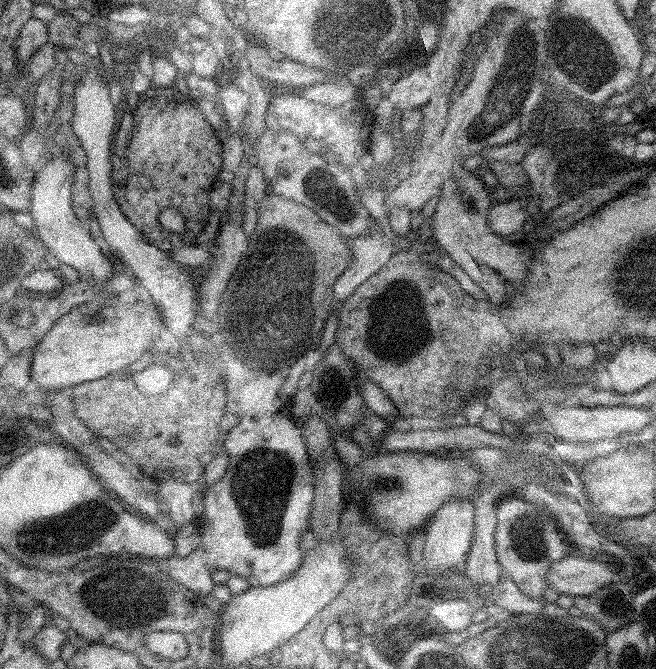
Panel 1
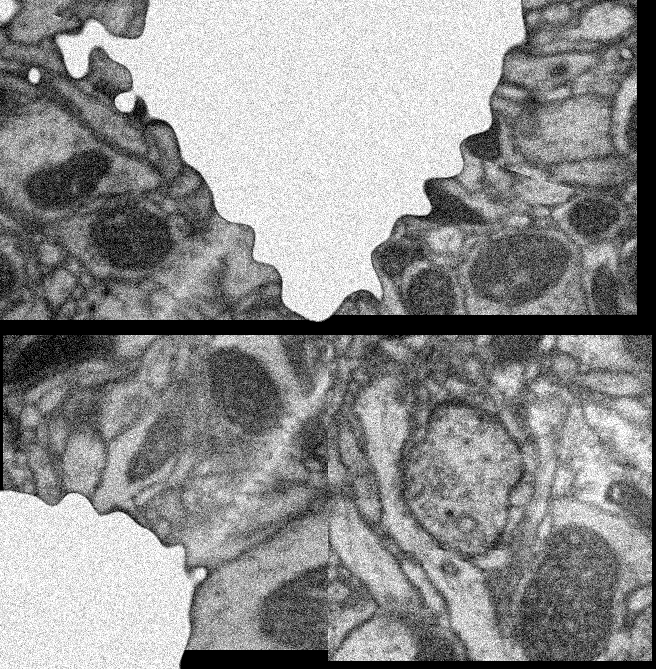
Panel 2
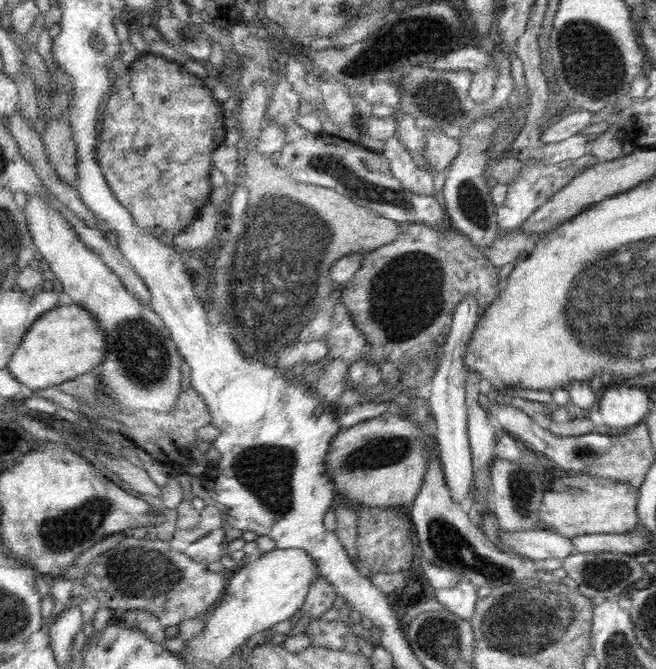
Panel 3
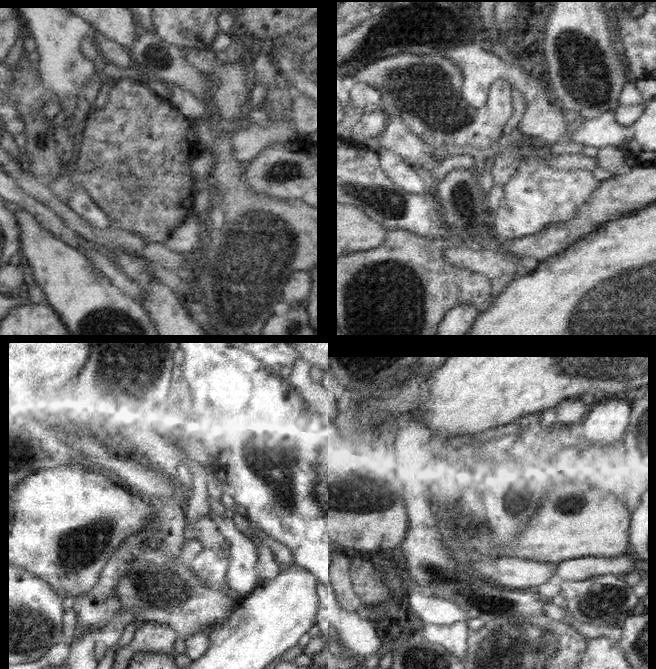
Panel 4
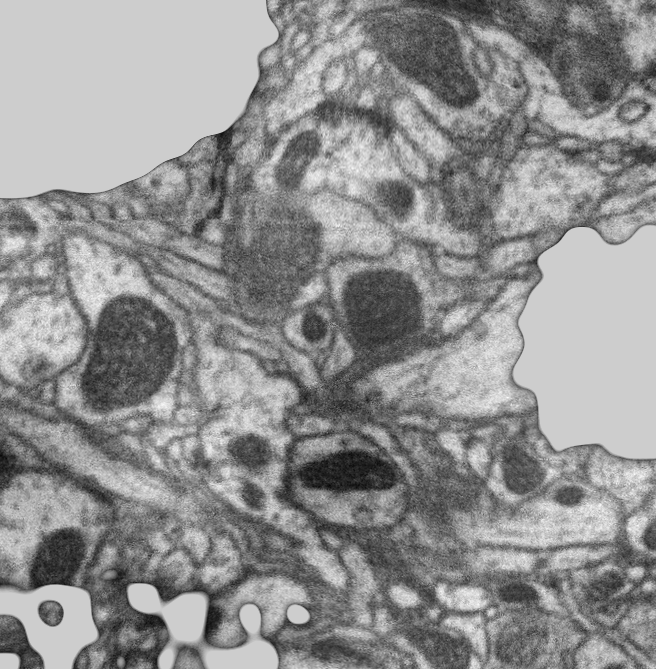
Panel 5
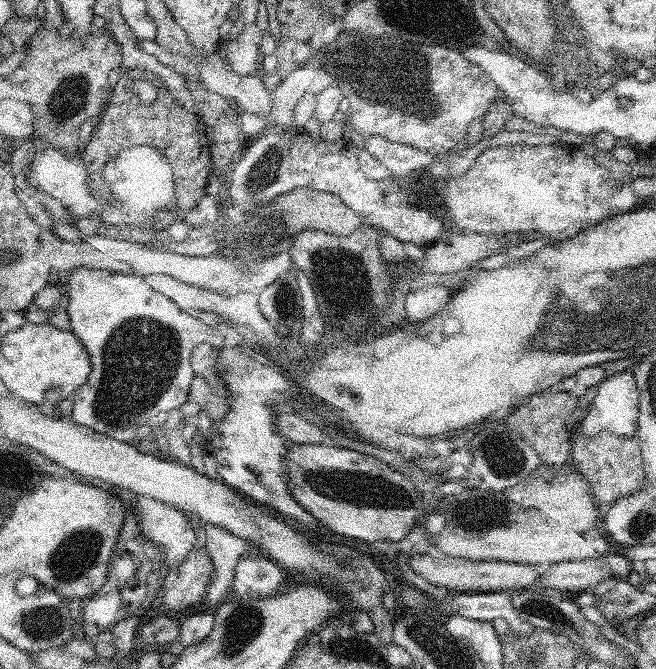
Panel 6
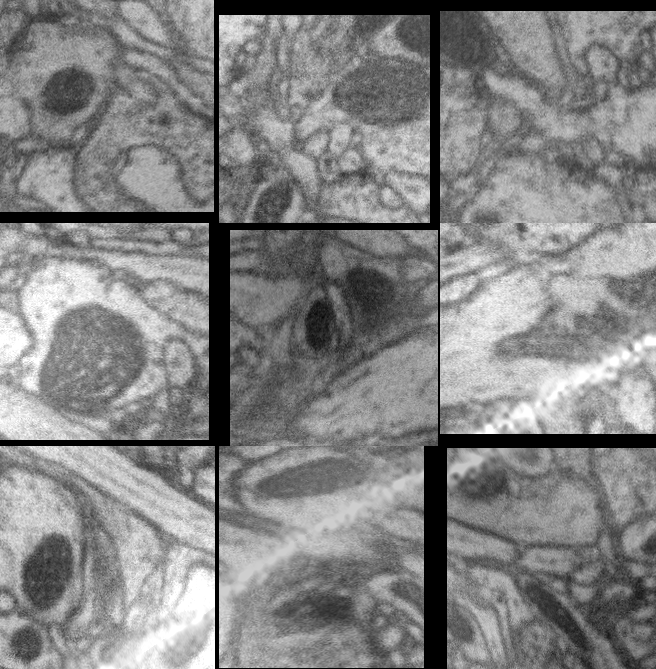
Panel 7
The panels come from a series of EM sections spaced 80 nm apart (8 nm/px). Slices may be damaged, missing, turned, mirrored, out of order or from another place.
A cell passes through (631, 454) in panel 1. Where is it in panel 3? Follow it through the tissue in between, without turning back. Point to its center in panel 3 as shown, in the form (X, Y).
(584, 505)

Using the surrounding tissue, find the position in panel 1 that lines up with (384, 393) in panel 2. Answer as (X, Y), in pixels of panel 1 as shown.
(95, 72)

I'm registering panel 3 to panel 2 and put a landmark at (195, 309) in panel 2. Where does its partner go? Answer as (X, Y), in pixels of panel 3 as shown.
(195, 651)

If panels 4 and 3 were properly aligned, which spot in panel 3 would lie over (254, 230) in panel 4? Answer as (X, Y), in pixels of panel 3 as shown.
(284, 221)

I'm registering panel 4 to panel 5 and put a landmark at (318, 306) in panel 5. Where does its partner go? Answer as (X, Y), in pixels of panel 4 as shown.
(296, 304)

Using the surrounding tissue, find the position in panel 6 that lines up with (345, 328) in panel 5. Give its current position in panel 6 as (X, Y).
(314, 308)

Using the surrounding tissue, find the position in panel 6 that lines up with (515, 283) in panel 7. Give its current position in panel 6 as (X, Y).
(499, 281)

